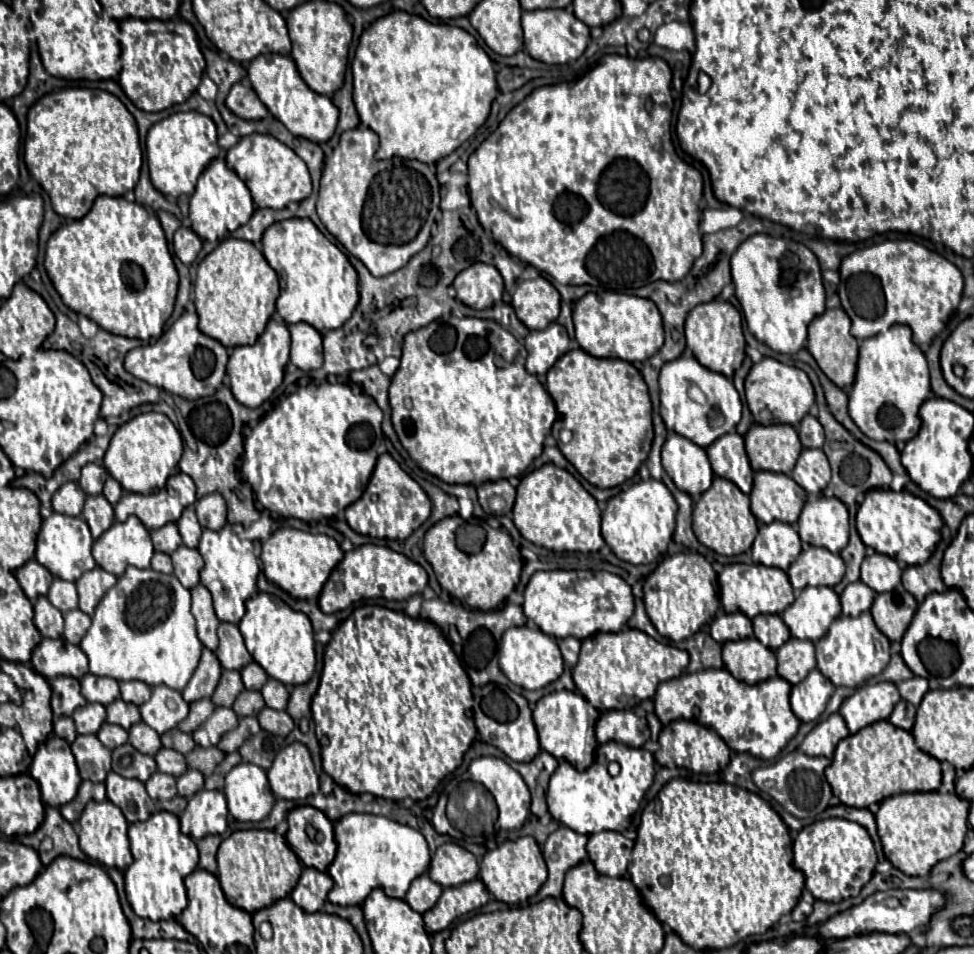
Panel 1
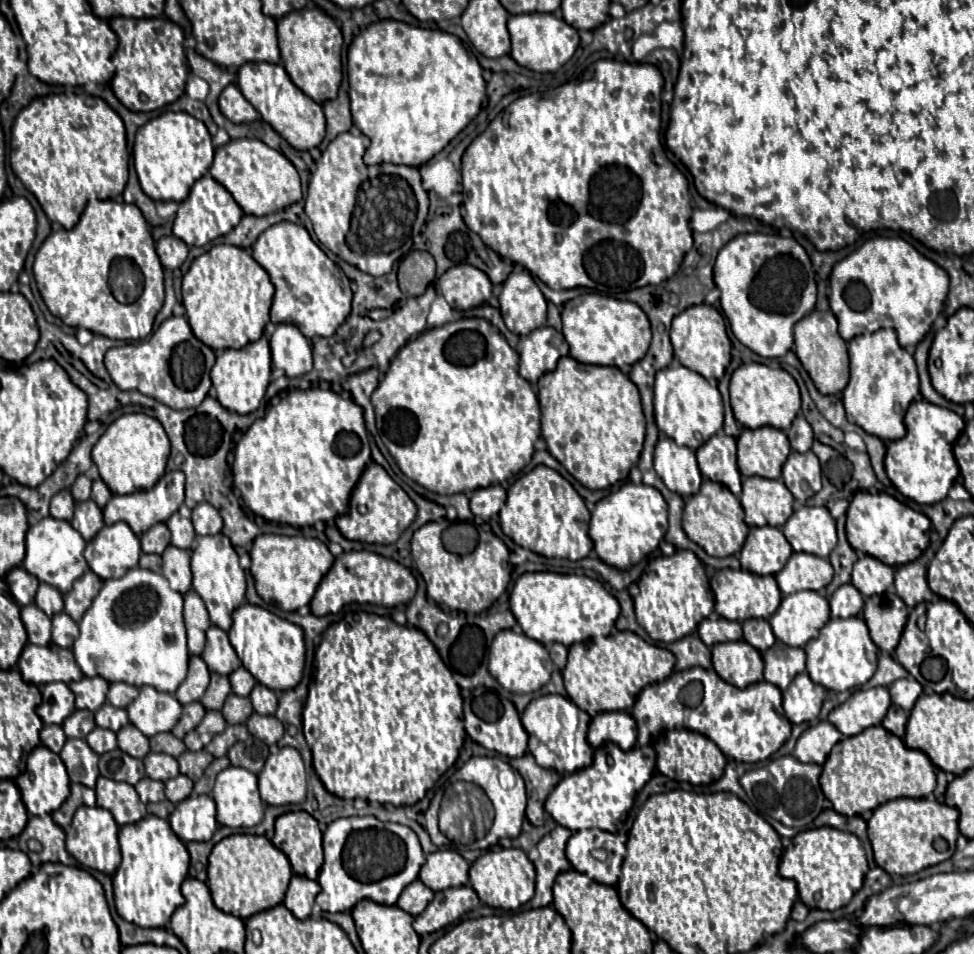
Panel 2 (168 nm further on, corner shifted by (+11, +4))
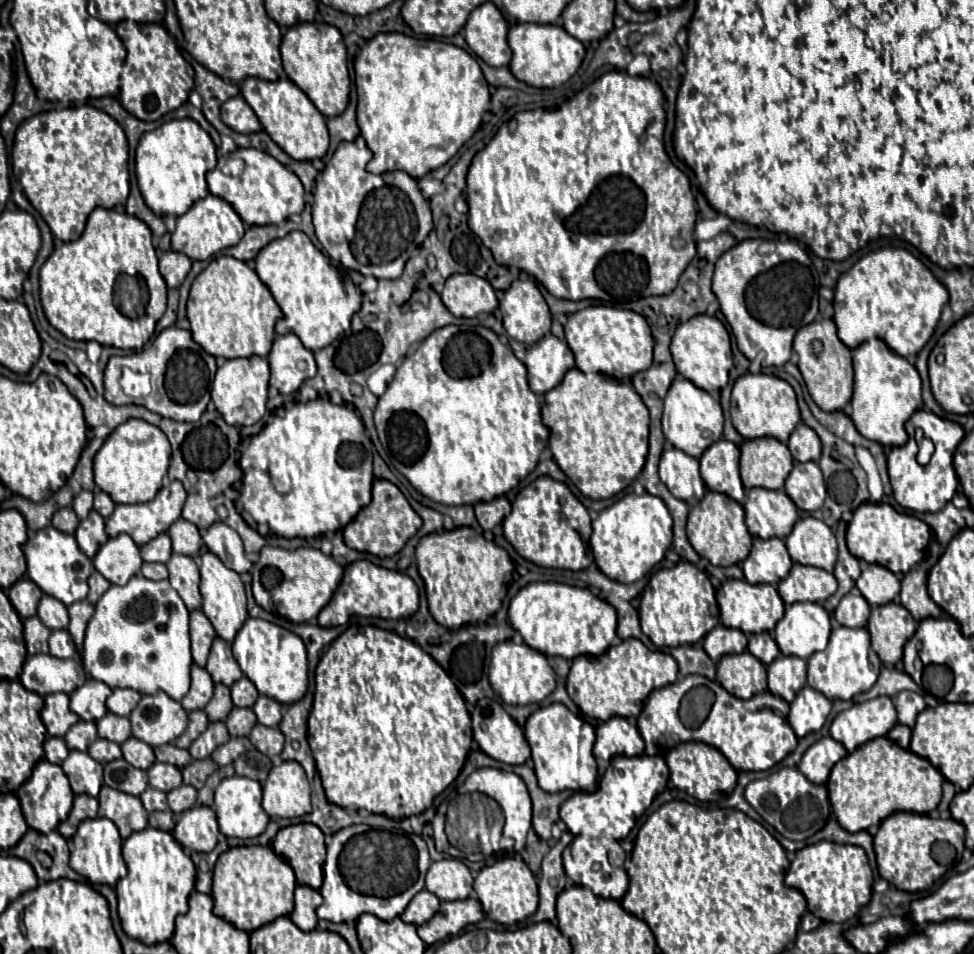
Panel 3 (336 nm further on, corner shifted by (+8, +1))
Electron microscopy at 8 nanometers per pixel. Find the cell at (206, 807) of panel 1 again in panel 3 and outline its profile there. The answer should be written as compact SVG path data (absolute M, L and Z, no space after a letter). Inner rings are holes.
M197 804L181 814L171 834L185 850L211 852L217 846L217 838L219 838L217 816L213 808Z

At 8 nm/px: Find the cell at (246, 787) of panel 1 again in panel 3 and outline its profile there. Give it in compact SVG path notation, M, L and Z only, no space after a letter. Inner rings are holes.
M233 776L227 780L221 780L221 784L215 790L215 814L219 822L219 830L223 836L229 838L257 838L265 832L269 824L269 816L261 808L261 784L251 778Z

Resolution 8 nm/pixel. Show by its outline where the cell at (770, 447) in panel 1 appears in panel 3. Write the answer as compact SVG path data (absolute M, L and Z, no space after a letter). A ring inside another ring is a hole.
M755 438L741 446L741 482L747 490L783 490L791 468L789 448L775 438Z

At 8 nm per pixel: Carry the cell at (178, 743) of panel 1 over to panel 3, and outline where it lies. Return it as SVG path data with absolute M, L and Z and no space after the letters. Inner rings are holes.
M163 744L163 746L155 748L155 756L157 756L157 762L167 762L167 764L173 764L177 768L183 768L183 766L191 764L189 752L181 750L173 744Z

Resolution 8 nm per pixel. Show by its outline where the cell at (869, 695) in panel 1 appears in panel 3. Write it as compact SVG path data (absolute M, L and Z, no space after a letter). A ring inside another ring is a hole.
M877 696L837 714L831 724L831 738L841 742L849 752L855 752L865 742L887 736L895 724L897 712L891 698Z

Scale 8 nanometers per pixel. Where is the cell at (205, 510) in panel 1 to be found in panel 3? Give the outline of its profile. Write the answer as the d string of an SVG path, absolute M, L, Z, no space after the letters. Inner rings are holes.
M217 522L213 524L205 534L203 534L203 542L207 544L207 548L221 558L221 562L235 570L237 574L249 572L251 570L251 562L245 556L245 548L243 542L239 538L239 534L229 528L225 522Z

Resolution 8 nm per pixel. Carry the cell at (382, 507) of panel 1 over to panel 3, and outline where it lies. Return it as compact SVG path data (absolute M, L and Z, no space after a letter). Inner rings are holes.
M375 480L373 482L373 500L367 508L363 508L351 524L343 530L343 540L349 548L357 552L367 552L377 558L391 558L393 554L401 552L405 542L421 528L419 514L409 506L407 498L401 490L391 484L389 480Z

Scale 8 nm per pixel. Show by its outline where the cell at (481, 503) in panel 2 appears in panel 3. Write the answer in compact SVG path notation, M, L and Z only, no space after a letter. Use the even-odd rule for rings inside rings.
M495 498L491 502L479 502L475 504L475 516L483 532L493 530L497 524L503 522L503 518L511 512L511 504L507 498Z

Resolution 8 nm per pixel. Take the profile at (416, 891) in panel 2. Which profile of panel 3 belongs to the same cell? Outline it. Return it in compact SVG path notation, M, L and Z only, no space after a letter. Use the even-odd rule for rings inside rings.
M421 890L405 908L405 912L401 914L401 920L419 926L427 922L437 910L439 910L439 898L427 890Z

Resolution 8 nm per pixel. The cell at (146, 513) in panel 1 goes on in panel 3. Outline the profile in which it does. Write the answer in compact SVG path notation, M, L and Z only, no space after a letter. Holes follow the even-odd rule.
M175 480L175 482L165 484L151 502L145 502L145 504L117 504L115 512L105 520L107 534L111 538L115 538L117 534L129 534L137 546L143 546L149 540L153 540L155 536L167 532L167 528L181 516L181 508L185 504L185 498L187 498L187 492L185 492L183 484L179 484Z

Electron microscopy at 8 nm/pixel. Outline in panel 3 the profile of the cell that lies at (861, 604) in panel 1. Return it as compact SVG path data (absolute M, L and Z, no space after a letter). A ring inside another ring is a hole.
M859 594L843 596L843 600L839 602L839 606L835 610L837 622L841 626L849 626L849 628L865 628L869 614L871 614L871 606Z

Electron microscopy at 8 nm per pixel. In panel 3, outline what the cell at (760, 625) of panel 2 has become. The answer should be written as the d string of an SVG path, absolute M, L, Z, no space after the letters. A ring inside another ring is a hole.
M761 632L761 634L751 634L749 636L749 648L747 648L755 658L763 660L763 664L771 664L771 660L775 660L781 652L775 644L775 640L771 638L769 632Z

